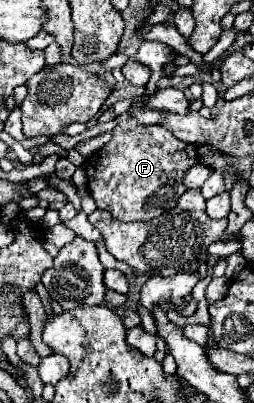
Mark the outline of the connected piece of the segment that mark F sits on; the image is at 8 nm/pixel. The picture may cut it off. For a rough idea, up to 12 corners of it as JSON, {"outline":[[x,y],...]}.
{"outline":[[120,122],[84,160],[86,188],[120,222],[178,204],[198,162],[164,126]]}

